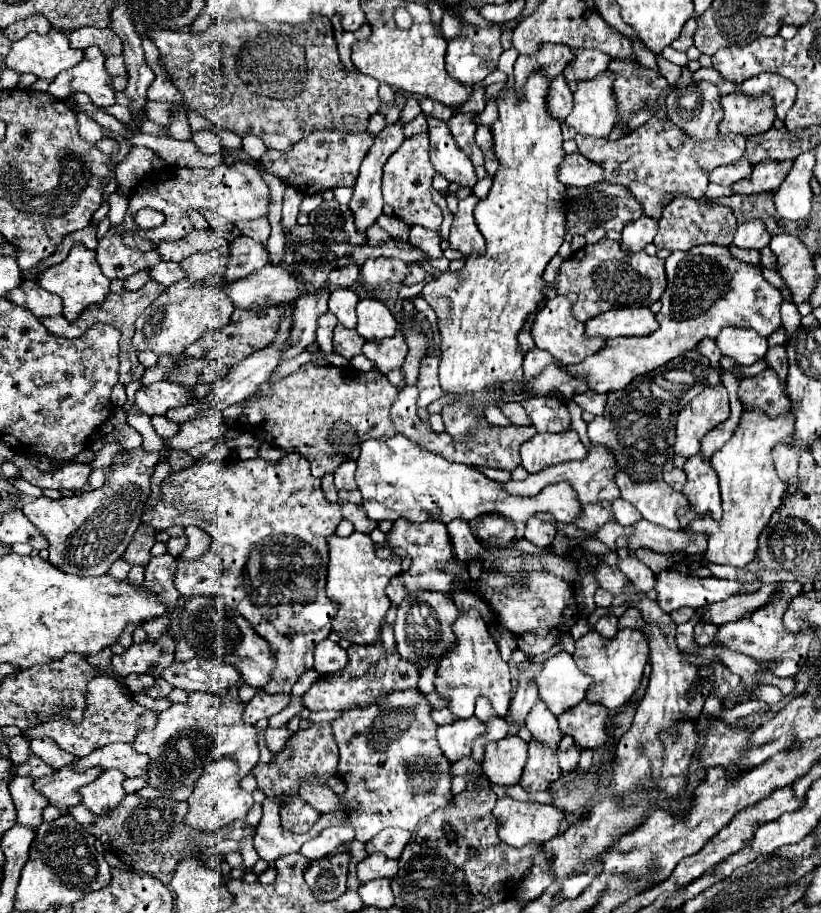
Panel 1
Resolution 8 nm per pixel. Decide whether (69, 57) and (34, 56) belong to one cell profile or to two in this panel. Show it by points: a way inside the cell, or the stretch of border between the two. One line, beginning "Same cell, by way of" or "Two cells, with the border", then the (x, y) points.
Same cell, by way of (56, 65)

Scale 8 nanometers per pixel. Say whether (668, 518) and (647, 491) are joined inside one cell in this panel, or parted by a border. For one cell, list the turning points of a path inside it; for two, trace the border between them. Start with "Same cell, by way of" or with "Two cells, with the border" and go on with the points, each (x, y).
Same cell, by way of (664, 501)

